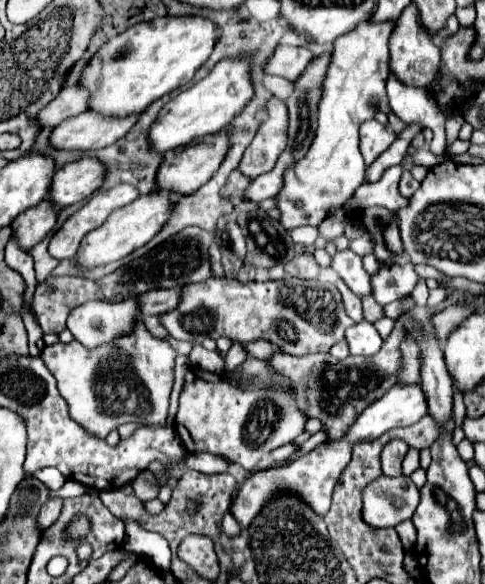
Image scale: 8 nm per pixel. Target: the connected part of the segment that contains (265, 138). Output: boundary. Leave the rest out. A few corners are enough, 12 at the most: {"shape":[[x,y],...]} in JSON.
{"shape":[[277,96],[239,164],[251,178],[273,170],[287,144],[289,114]]}

